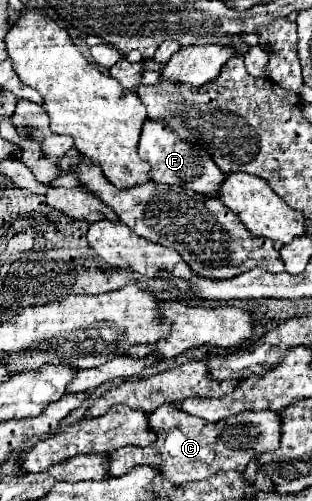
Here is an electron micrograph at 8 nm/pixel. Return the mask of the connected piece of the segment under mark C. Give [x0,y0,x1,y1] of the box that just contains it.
[108,403,280,485]

